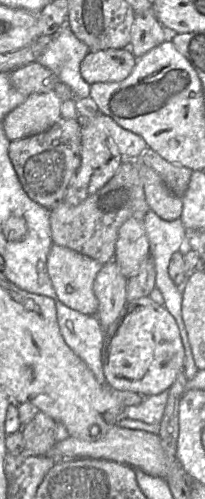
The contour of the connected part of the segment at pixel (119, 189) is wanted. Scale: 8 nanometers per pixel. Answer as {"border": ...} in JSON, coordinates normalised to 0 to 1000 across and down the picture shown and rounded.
{"border":[[[610,321],[507,375],[380,411],[302,403],[244,421],[244,455],[259,489],[517,529],[551,521],[580,457],[634,437],[702,441],[727,415],[712,405],[673,329]]]}

